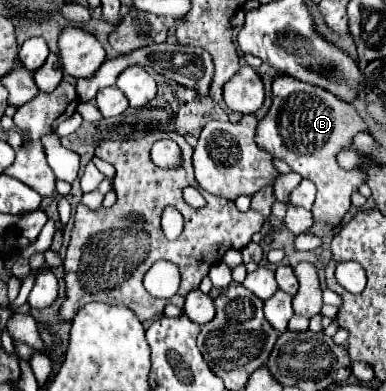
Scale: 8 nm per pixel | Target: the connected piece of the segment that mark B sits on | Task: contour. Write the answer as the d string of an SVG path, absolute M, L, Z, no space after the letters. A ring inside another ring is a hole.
M274 75L272 79L272 105L264 119L258 121L256 145L266 149L272 157L278 157L290 165L292 171L300 173L304 179L310 179L318 193L312 205L314 221L340 223L350 209L350 195L366 183L366 171L356 167L352 171L342 169L336 161L336 155L342 149L352 147L352 137L356 133L368 131L364 119L356 109L332 93L302 83L288 75Z

